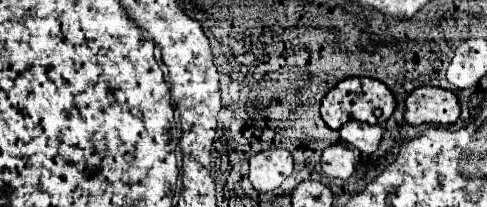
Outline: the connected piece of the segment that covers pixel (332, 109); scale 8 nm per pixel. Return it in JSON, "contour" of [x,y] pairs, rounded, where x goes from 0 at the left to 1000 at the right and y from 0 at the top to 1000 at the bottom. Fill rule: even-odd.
{"contour":[[[715,372],[702,401],[694,401],[686,430],[678,430],[674,459],[661,478],[661,575],[682,623],[698,623],[719,575],[747,594],[789,594],[801,575],[809,527],[813,527],[813,478],[805,440],[784,391],[760,372]],[[768,527],[784,527],[784,556],[768,565]]]}

